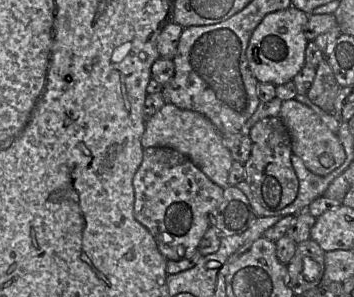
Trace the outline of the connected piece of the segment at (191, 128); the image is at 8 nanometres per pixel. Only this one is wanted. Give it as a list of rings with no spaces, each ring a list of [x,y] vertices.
[[[166,103],[145,123],[142,147],[168,147],[188,157],[212,182],[223,189],[229,186],[228,176],[234,162],[231,151],[223,145],[222,134],[203,114]]]

